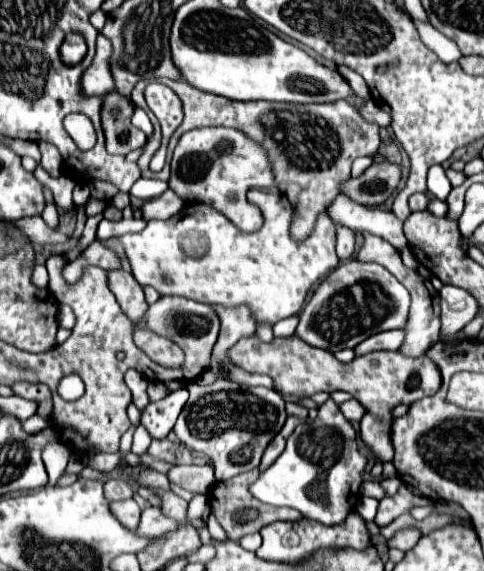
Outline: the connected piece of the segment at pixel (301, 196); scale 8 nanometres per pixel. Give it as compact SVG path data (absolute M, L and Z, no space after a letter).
M159 79L163 85L171 87L181 103L185 119L173 133L169 143L167 161L179 141L179 137L189 129L199 127L233 127L267 147L269 159L273 163L277 187L297 209L291 235L295 239L305 239L311 233L315 217L319 211L327 209L331 201L339 195L339 185L351 177L351 165L357 157L375 157L379 153L379 125L369 123L359 115L359 109L347 101L325 103L325 105L295 105L295 103L271 103L271 101L231 101L221 95L205 93L191 87L187 81Z

